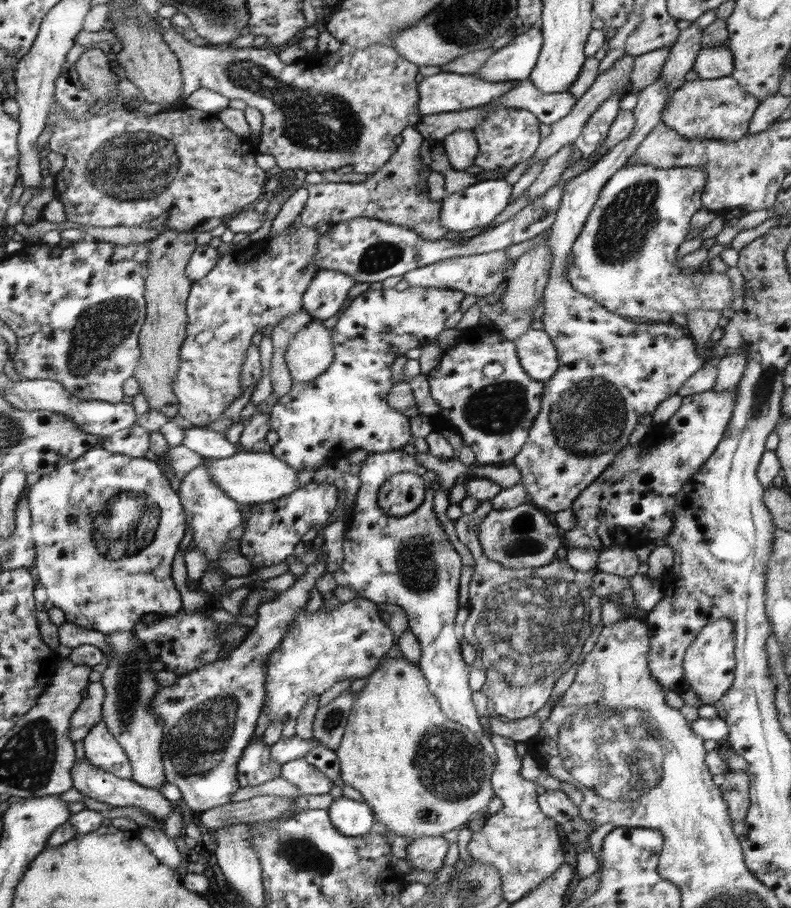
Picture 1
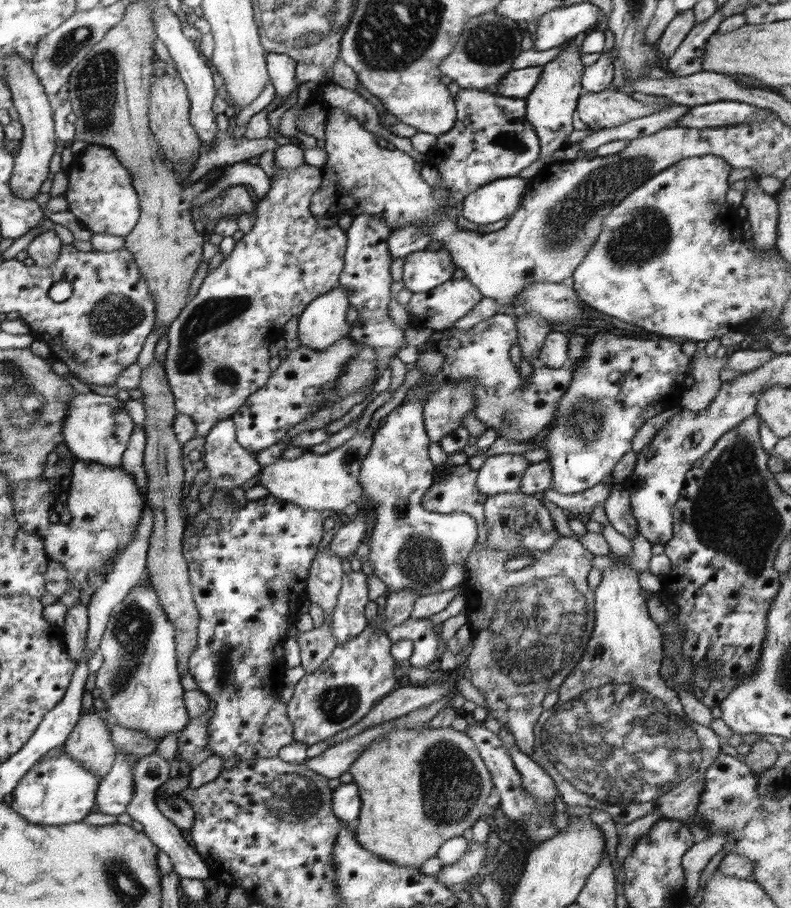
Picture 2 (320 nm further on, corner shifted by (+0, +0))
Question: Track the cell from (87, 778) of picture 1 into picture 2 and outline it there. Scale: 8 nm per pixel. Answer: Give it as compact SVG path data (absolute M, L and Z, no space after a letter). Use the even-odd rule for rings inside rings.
M87 699L79 723L63 744L65 751L94 771L101 780L112 768L117 748L111 737L109 720L100 717L103 708L100 702Z

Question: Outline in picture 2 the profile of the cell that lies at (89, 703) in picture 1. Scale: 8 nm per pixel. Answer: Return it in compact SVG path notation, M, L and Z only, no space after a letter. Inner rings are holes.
M109 720L109 729L118 753L130 753L138 757L148 756L154 754L158 748L159 740L151 739L144 731L118 727L113 720Z

